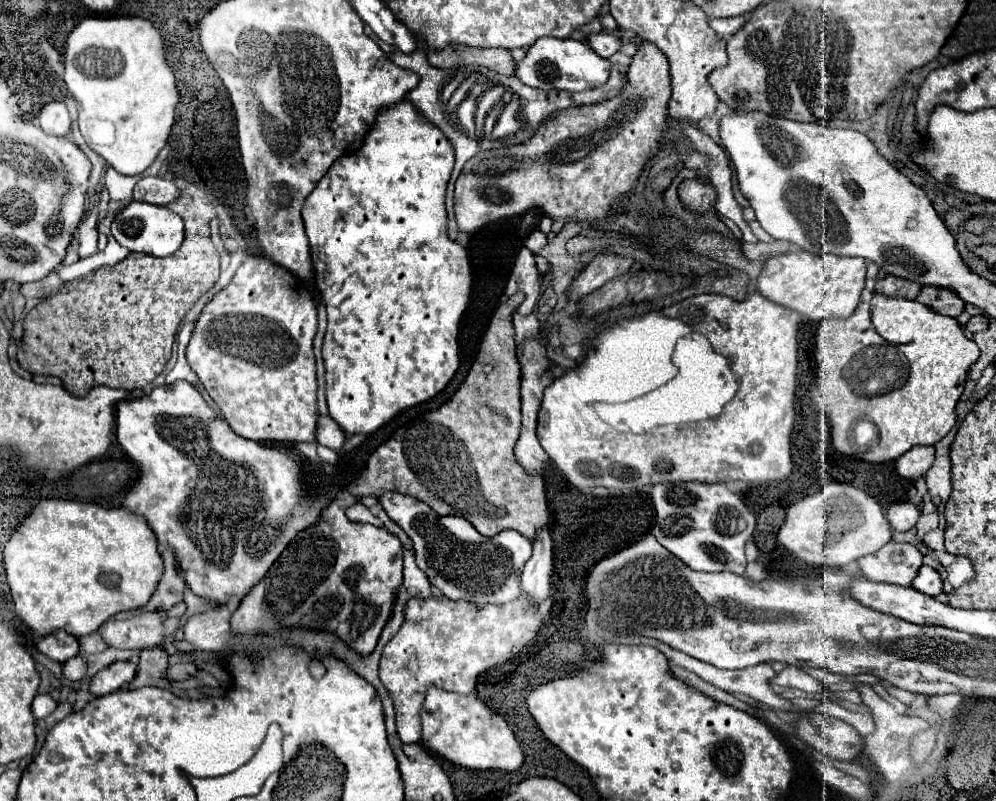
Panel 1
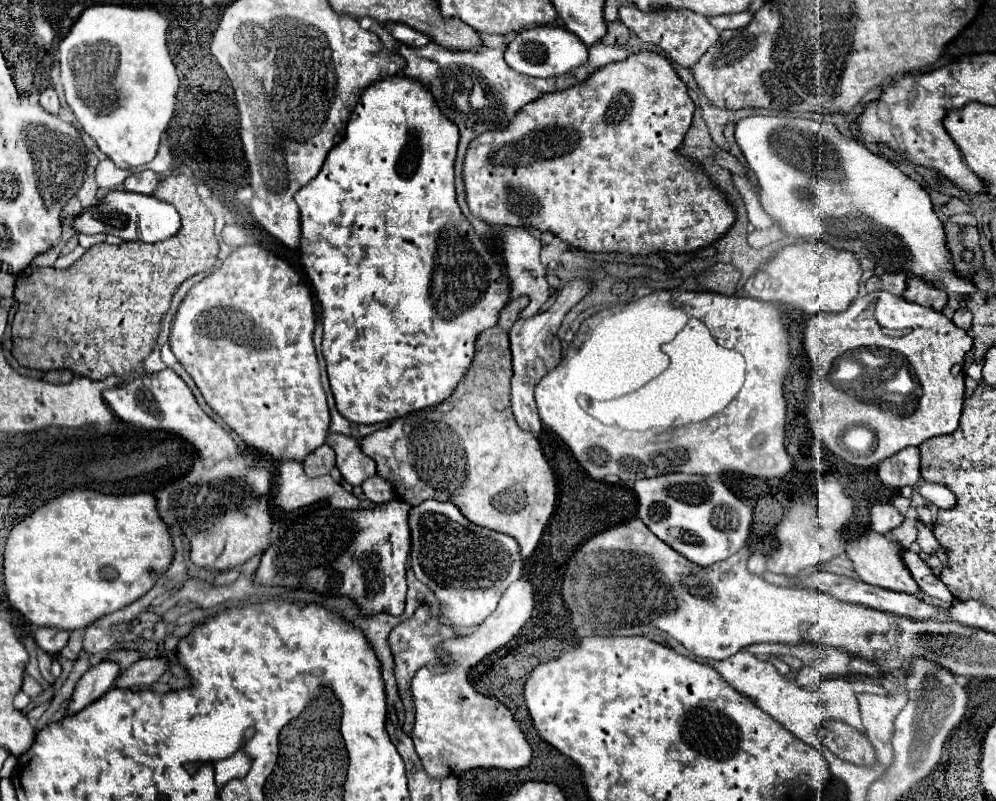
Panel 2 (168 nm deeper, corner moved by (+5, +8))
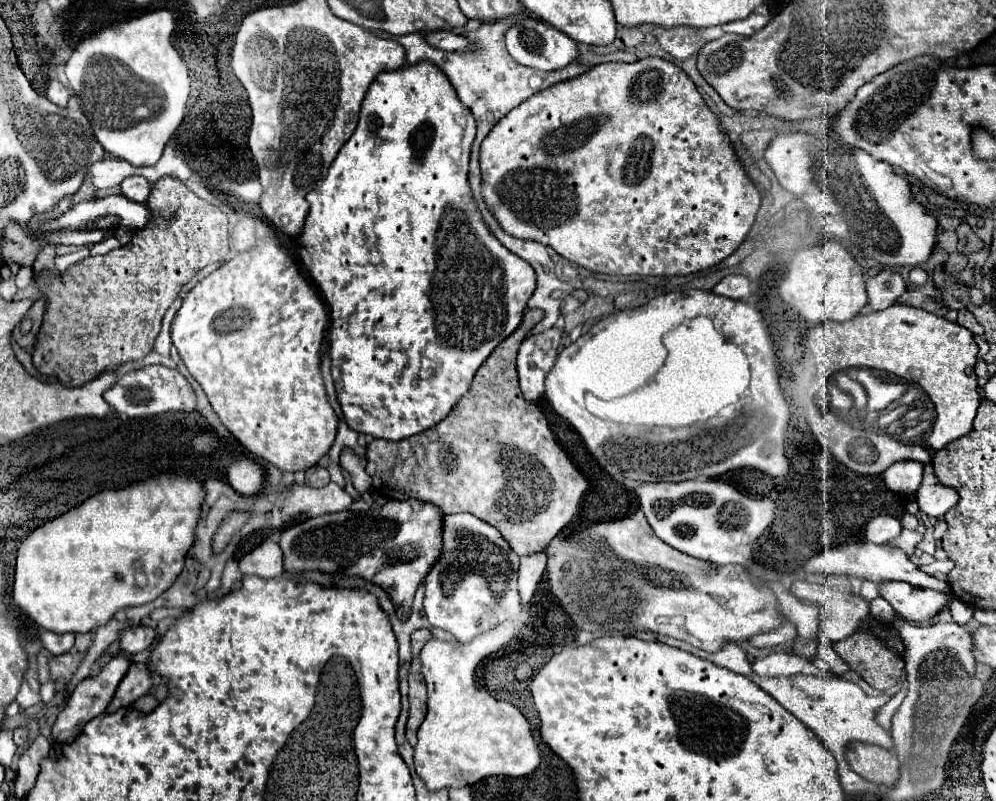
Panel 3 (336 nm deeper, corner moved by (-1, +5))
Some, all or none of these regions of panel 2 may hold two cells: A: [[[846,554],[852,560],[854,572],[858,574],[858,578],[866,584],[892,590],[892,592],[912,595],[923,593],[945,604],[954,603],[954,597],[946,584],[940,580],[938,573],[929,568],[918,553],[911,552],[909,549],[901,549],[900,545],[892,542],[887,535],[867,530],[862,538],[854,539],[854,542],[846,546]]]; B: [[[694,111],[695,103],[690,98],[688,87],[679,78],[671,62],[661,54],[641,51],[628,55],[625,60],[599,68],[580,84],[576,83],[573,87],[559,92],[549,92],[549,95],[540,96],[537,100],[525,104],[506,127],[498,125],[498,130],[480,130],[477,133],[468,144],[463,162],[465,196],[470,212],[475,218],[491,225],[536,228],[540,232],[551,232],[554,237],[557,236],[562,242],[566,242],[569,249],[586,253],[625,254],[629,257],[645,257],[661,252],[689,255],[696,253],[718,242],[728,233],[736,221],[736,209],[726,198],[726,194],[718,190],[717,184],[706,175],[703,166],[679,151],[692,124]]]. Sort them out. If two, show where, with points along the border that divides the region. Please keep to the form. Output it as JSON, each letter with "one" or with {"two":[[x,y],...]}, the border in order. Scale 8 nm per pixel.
{"A":{"two":[[901,549],[899,554],[901,561],[921,592]]},"B":"one"}

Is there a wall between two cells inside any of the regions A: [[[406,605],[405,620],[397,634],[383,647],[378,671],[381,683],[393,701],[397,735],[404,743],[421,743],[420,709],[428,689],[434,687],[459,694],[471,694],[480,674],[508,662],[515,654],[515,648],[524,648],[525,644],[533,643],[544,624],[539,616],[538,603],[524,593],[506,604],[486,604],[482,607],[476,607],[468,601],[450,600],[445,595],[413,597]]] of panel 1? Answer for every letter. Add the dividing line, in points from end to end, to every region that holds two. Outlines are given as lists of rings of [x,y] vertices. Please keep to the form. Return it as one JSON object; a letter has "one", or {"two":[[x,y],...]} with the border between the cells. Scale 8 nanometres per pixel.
{"A":"one"}

